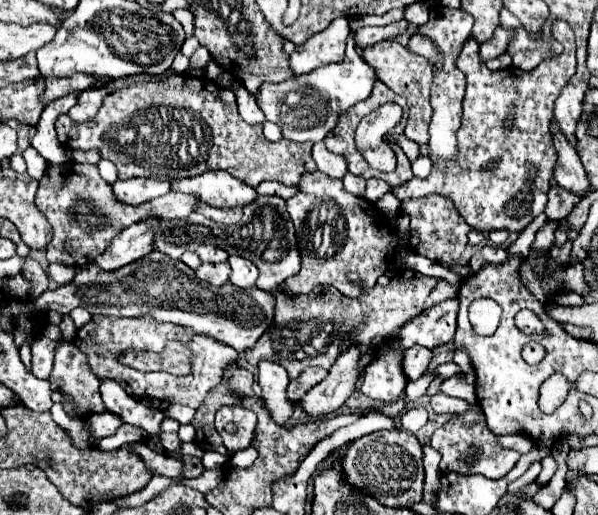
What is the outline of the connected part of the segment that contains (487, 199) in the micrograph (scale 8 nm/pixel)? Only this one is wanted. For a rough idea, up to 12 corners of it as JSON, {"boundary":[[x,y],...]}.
{"boundary":[[471,37],[459,159],[393,189],[445,195],[483,233],[545,211],[563,53],[491,71]]}

